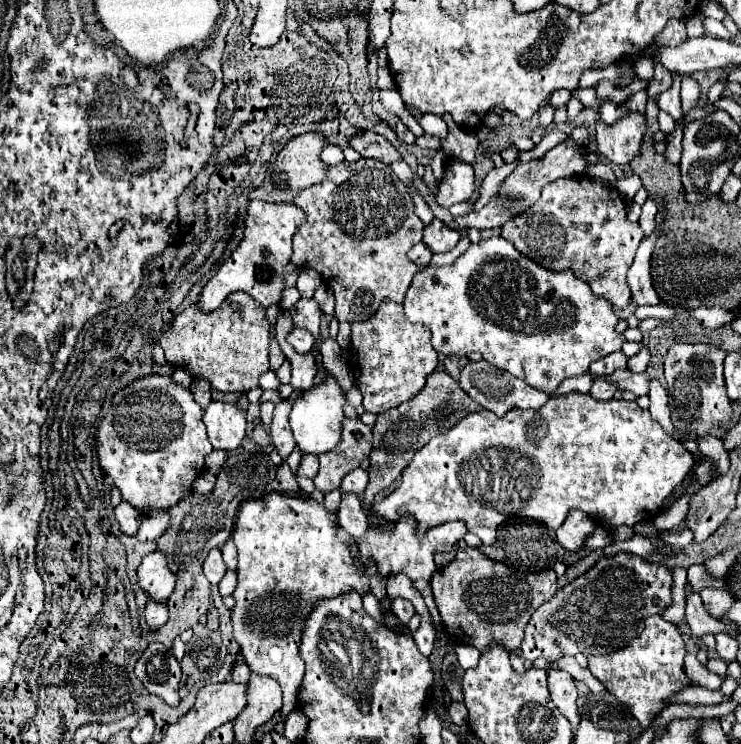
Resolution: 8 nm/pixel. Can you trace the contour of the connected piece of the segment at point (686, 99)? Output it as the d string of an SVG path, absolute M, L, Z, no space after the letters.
M684 78L682 80L682 108L684 108L684 114L690 112L698 104L698 96L700 96L700 86L692 78Z

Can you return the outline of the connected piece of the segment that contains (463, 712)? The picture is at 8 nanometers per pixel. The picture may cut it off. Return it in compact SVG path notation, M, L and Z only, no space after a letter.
M452 702L452 706L450 706L450 716L452 716L452 720L454 720L454 724L460 724L460 722L466 722L466 718L468 718L468 710L466 710L466 706L462 704L462 702Z

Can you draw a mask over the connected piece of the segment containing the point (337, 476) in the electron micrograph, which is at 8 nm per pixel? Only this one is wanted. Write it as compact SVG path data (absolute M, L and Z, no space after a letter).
M348 418L340 446L328 454L320 454L320 470L314 476L314 486L320 492L332 492L340 488L342 476L358 468L362 458L368 458L372 450L372 428L360 420Z

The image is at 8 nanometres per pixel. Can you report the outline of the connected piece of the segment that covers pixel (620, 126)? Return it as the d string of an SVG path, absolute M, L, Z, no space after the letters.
M626 114L616 124L596 122L598 152L614 164L630 164L640 156L642 138L646 132L646 118L642 114Z

